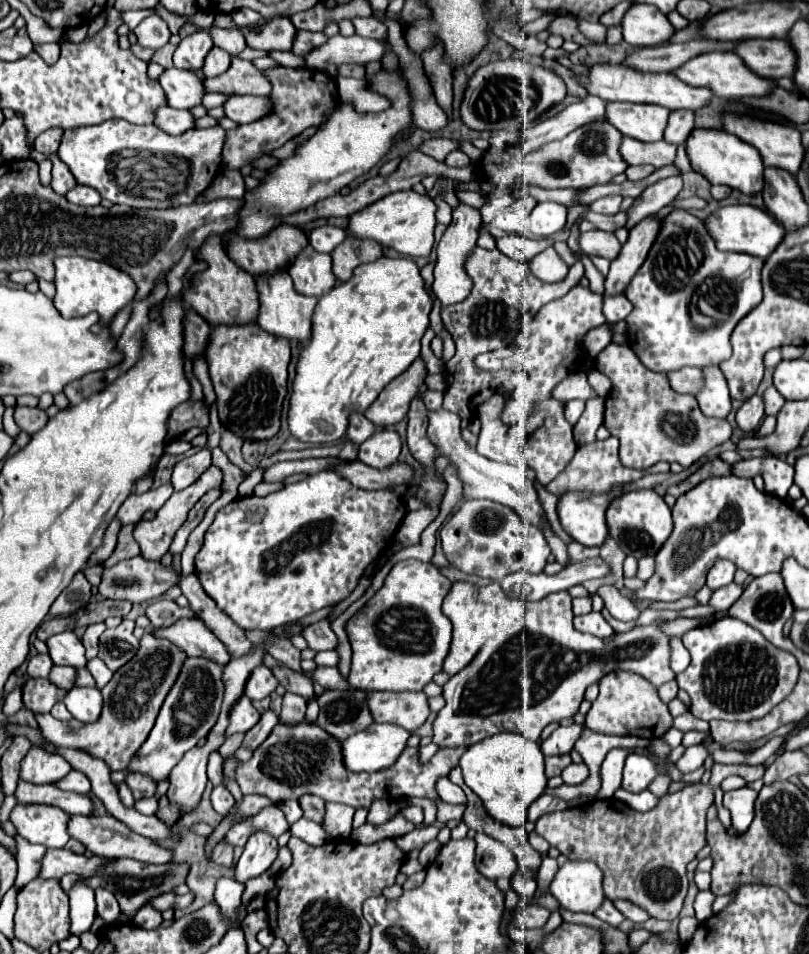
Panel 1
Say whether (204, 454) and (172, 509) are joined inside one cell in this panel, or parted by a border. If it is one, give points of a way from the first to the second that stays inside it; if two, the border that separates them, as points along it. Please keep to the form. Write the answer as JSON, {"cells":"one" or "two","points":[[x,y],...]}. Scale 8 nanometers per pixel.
{"cells":"two","points":[[174,491],[180,492],[191,486],[212,463]]}

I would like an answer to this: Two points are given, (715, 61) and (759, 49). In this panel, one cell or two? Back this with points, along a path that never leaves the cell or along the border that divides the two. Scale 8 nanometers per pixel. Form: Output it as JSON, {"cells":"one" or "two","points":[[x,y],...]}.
{"cells":"two","points":[[732,51],[753,74],[756,74],[756,77],[775,82]]}

